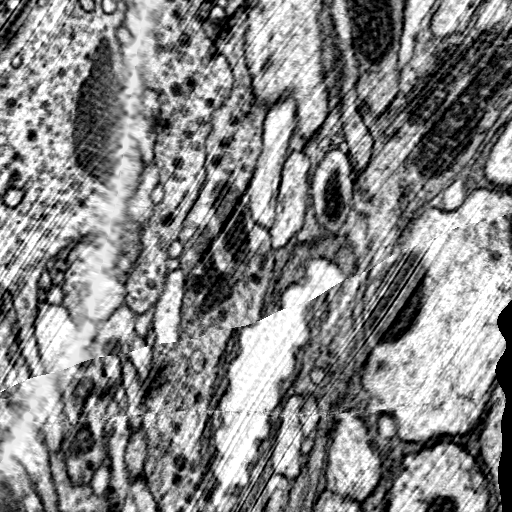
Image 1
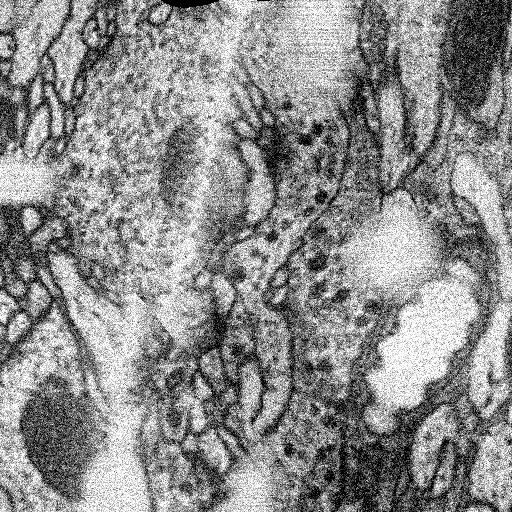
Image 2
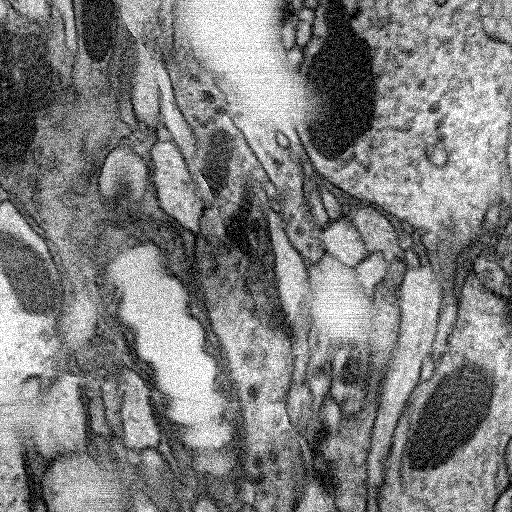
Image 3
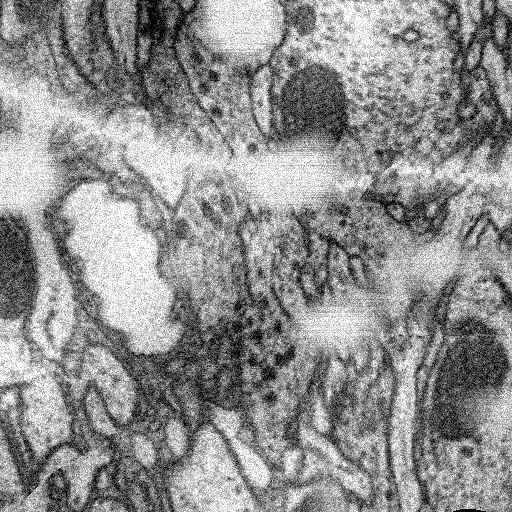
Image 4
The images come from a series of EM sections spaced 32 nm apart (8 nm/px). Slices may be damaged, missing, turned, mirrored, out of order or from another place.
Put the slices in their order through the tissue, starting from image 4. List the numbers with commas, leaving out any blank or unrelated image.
4, 2, 3, 1

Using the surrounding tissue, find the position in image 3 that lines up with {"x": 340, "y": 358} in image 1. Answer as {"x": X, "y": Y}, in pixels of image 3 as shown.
{"x": 85, "y": 327}

